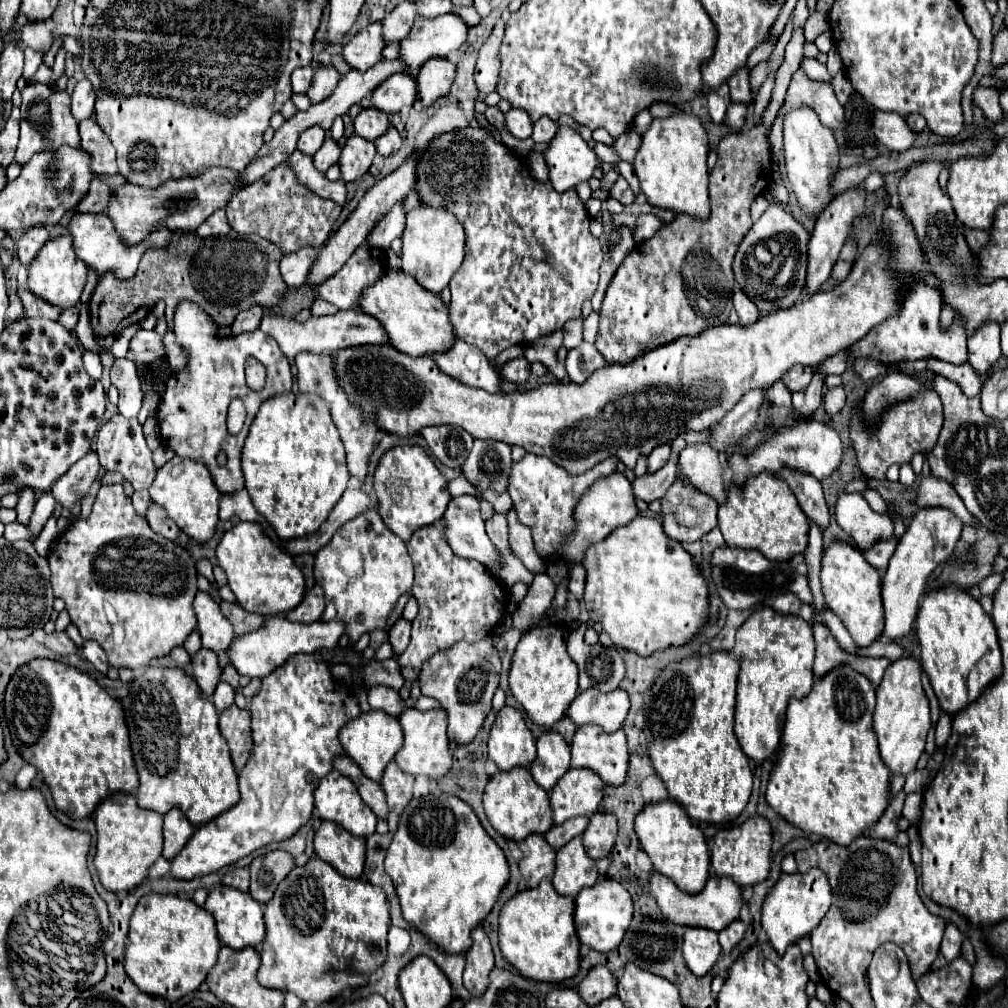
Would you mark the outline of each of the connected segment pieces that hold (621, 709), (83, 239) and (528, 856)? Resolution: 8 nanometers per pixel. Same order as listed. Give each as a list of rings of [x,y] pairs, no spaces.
[[[587,689],[573,699],[567,715],[575,725],[599,725],[609,733],[623,725],[629,707],[631,703],[623,689],[615,689],[609,693]]]
[[[75,213],[71,223],[69,223],[69,231],[73,237],[73,247],[75,253],[81,261],[85,261],[87,267],[91,267],[97,277],[103,277],[105,273],[113,273],[117,279],[129,279],[135,275],[137,265],[141,255],[145,253],[145,241],[139,245],[127,245],[115,231],[115,227],[111,225],[111,219],[105,213]]]
[[[531,835],[519,843],[523,859],[519,859],[521,877],[527,887],[539,885],[541,879],[551,879],[555,871],[555,849],[539,835]]]

